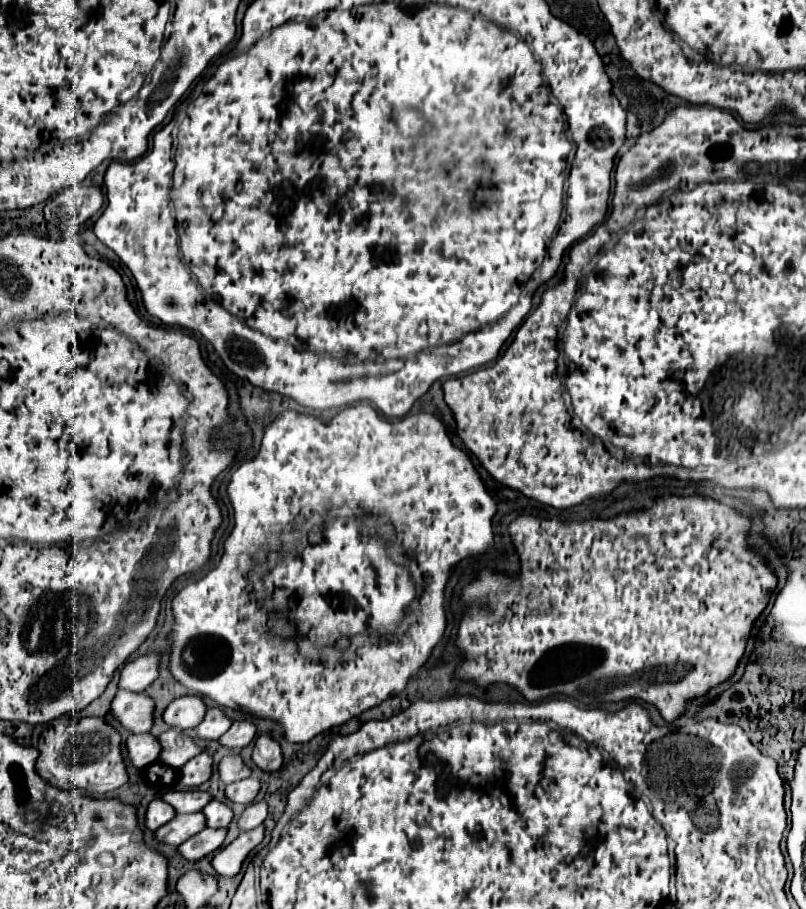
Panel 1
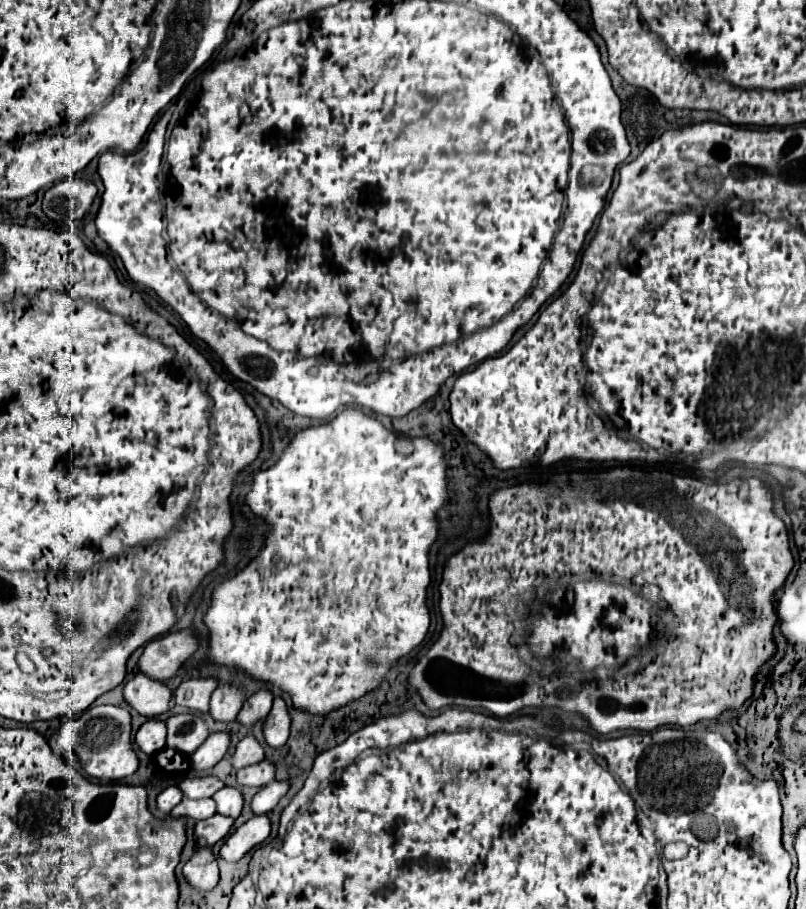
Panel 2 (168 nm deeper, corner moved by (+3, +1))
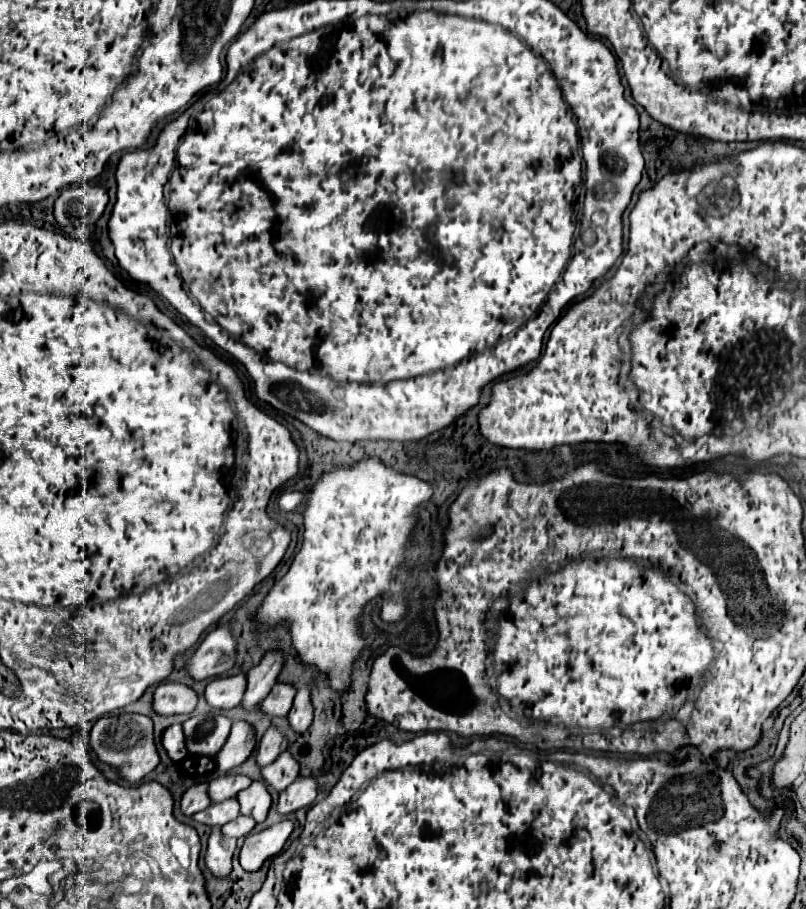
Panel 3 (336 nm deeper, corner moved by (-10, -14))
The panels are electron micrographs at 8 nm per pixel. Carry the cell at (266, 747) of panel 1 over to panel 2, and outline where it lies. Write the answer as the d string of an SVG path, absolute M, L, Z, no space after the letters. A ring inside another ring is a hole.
M282 697L274 699L272 711L266 717L264 723L264 737L270 747L282 747L290 735L290 713L286 707L286 701Z

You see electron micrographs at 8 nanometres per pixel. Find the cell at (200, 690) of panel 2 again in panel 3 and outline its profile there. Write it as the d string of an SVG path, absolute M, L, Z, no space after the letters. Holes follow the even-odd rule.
M243 674L215 678L205 688L205 700L211 708L231 710L231 708L239 706L239 700L243 698L245 686L247 686L247 680Z

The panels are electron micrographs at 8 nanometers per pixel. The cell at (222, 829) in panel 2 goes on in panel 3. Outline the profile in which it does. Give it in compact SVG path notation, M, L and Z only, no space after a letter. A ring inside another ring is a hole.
M239 816L237 820L233 820L231 824L225 824L221 828L223 836L231 836L231 838L241 838L241 836L247 836L255 826L255 820L247 818L247 816Z

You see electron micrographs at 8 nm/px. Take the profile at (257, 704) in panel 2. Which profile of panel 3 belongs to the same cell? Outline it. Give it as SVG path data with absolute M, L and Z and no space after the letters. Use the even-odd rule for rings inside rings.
M275 684L275 688L269 692L269 696L263 700L261 704L261 712L269 718L275 716L287 716L293 704L293 696L295 696L295 688L289 684Z

